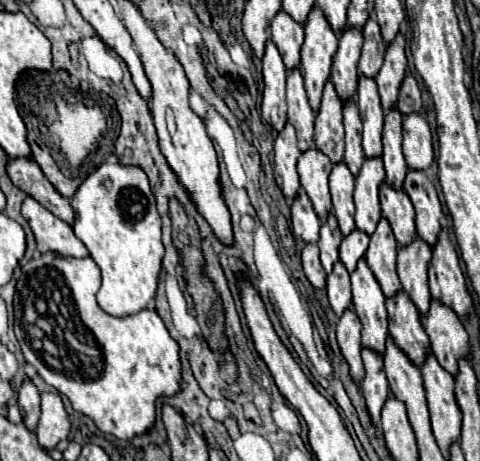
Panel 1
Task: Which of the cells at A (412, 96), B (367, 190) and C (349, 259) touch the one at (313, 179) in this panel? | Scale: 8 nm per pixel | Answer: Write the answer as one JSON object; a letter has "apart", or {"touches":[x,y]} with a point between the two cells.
{"A":"apart","B":"apart","C":"apart"}

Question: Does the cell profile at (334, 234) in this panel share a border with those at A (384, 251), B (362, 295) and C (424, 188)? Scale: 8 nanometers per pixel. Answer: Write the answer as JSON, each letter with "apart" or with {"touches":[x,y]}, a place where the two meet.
{"A":"apart","B":"apart","C":"apart"}

